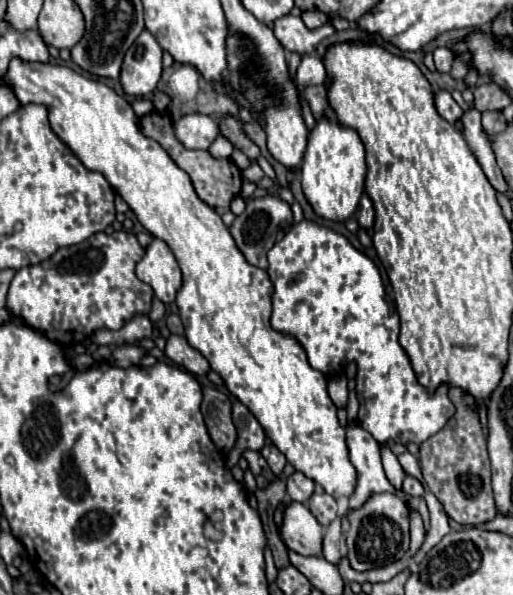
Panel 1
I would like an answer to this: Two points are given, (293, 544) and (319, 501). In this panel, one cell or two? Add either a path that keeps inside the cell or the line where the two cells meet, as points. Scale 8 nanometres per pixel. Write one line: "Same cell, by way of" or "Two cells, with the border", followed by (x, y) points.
Two cells, with the border (307, 504), (316, 520), (326, 528)

